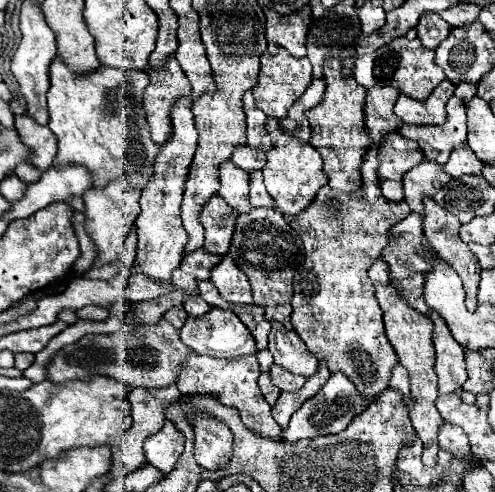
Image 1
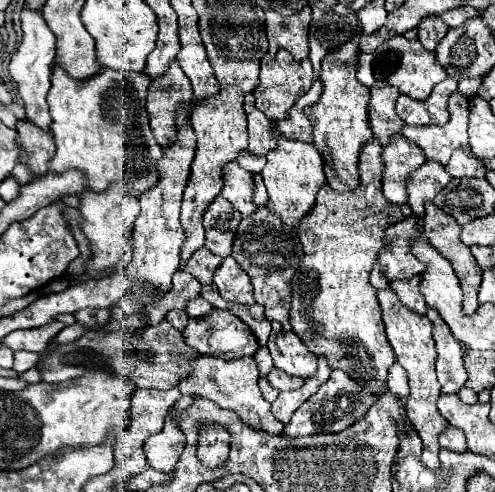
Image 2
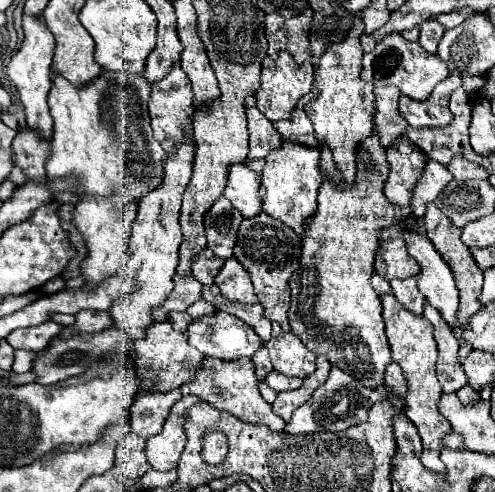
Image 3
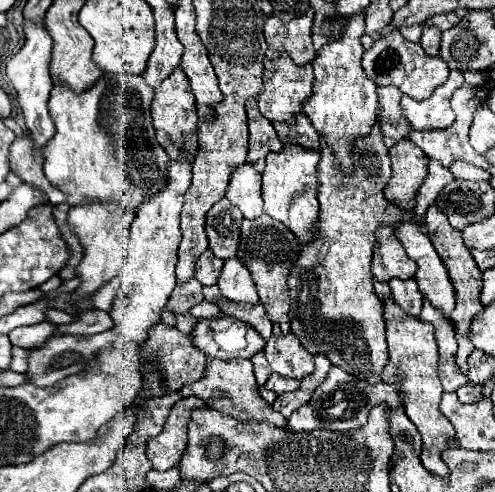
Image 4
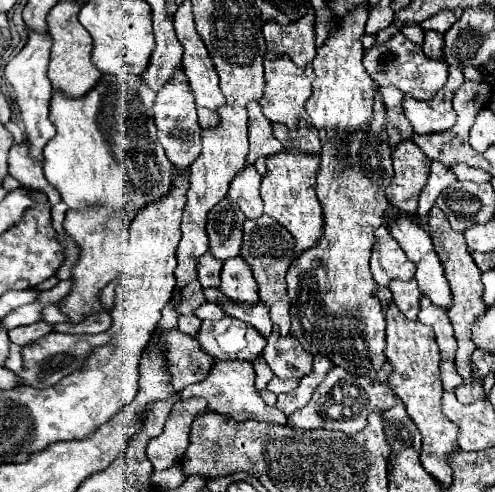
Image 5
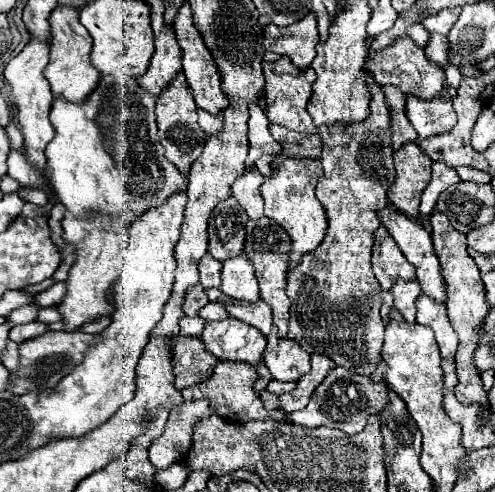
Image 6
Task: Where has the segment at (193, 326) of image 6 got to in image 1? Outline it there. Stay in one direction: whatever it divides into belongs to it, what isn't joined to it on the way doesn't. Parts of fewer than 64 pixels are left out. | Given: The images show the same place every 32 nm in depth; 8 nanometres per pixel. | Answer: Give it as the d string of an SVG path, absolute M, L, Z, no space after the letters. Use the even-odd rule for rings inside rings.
M172 308L172 310L168 310L166 314L164 314L164 320L168 320L174 328L182 328L184 326L184 322L186 322L186 312L182 310L182 308Z

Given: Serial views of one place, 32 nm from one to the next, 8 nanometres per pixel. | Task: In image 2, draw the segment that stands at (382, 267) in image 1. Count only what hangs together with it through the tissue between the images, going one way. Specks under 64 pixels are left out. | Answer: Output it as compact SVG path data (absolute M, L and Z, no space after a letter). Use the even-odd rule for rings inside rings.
M374 266L372 272L370 272L370 284L376 288L376 290L382 290L382 288L388 288L388 280L382 276L380 272L380 266Z

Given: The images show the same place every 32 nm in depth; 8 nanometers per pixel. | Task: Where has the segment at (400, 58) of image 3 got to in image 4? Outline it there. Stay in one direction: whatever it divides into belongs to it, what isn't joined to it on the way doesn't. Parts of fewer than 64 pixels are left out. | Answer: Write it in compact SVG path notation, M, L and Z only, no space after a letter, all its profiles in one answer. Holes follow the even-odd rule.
M394 30L390 36L380 38L374 42L374 46L370 50L364 52L362 58L362 66L364 72L368 74L370 80L376 82L376 86L396 86L400 88L404 94L408 94L414 100L426 100L432 96L432 92L442 86L450 74L448 64L438 58L438 56L428 56L420 44L408 42L402 38L400 30Z

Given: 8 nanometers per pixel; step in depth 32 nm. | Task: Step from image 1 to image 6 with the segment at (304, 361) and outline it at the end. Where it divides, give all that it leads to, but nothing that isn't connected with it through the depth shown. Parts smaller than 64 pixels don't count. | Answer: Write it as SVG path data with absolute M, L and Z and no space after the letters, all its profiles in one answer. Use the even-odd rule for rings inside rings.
M276 328L268 334L268 346L264 352L264 362L274 380L280 382L296 382L310 368L310 354L300 348L294 340L278 338Z

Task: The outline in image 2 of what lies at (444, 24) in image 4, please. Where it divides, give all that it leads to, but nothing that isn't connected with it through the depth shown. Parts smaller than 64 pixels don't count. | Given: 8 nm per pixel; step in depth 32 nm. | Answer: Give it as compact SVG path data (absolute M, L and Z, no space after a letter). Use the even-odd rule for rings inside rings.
M454 8L452 12L444 12L440 14L440 20L444 24L448 24L448 28L456 28L460 24L464 24L464 20L470 20L472 16L476 16L476 8Z

